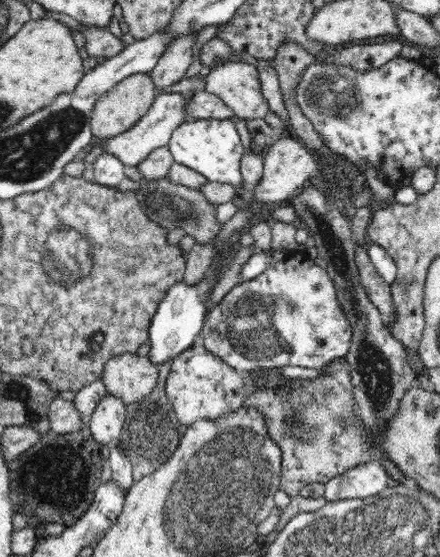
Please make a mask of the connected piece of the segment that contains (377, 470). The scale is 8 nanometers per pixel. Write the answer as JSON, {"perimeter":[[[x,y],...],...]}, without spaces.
{"perimeter":[[[370,461],[355,465],[343,475],[324,483],[324,496],[328,502],[376,496],[387,488],[387,478],[381,462]]]}

